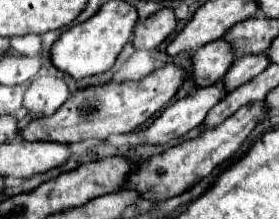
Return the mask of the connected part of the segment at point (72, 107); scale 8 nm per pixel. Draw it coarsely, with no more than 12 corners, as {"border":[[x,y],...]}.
{"border":[[179,64],[141,80],[73,92],[25,140],[81,142],[127,134],[187,80]]}

